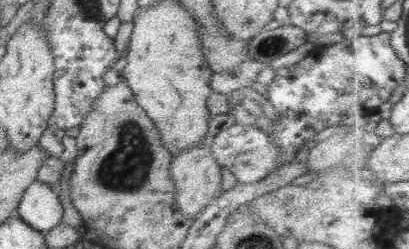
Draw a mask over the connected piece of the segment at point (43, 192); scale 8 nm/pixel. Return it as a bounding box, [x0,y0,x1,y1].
[16,181,63,231]

